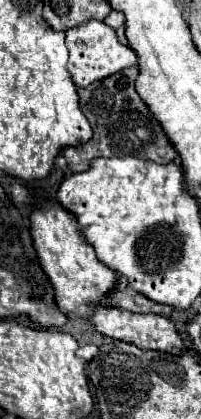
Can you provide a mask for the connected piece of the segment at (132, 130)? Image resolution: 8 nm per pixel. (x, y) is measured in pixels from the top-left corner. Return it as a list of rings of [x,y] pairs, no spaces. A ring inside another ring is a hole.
[[[129,66],[95,84],[89,84],[87,88],[77,90],[81,98],[81,110],[93,128],[93,138],[87,144],[75,148],[73,146],[63,148],[61,154],[73,172],[85,172],[89,162],[99,156],[103,158],[135,156],[143,160],[155,160],[157,164],[167,164],[179,156],[171,146],[169,136],[163,132],[161,124],[155,120],[155,116],[151,116],[147,104],[143,104],[143,100],[137,96],[135,90],[137,76],[139,76],[139,68]]]

